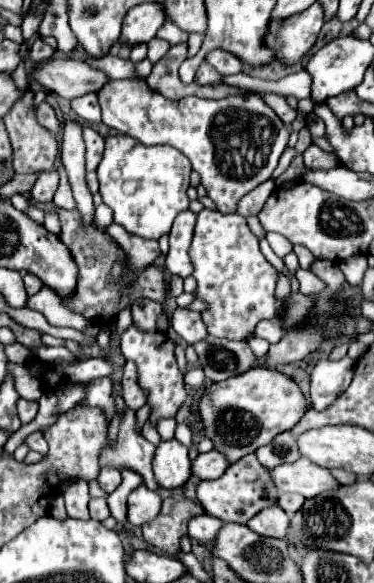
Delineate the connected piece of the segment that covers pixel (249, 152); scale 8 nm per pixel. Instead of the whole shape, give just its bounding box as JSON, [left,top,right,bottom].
[98,77,290,215]

